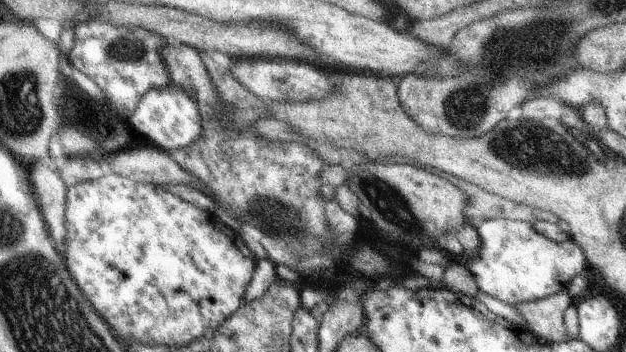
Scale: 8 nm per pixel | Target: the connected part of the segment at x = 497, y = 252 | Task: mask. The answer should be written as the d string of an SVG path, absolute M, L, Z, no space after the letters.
M512 219L470 220L477 232L479 248L471 259L462 262L473 276L477 290L492 298L521 303L525 300L542 299L568 290L576 282L576 274L585 274L586 261L583 251L570 238L564 242L554 242L533 229L530 223Z

